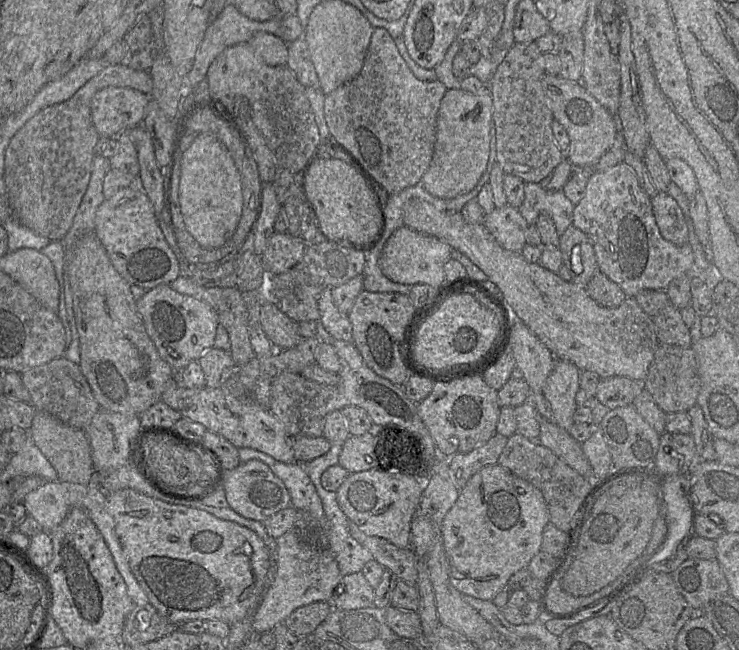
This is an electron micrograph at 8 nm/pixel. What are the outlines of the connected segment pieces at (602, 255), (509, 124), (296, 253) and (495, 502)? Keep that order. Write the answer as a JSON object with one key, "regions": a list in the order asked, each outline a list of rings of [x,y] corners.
{"regions":[[[[623,162],[591,174],[584,197],[574,207],[572,225],[591,239],[598,271],[616,283],[628,298],[635,298],[643,290],[666,290],[672,280],[694,270],[691,246],[689,243],[676,245],[662,237],[653,214],[651,197],[641,187],[633,169]]],[[[536,42],[515,43],[498,65],[487,85],[493,102],[494,127],[496,132],[496,163],[505,174],[521,178],[525,183],[540,183],[564,160],[552,132],[554,117],[543,100],[543,79],[550,74],[545,69],[544,53]]],[[[274,233],[261,258],[267,271],[279,275],[301,264],[306,250],[307,242],[302,237]]],[[[488,465],[474,474],[460,490],[458,499],[447,512],[441,525],[440,531],[443,538],[446,557],[448,560],[449,577],[453,586],[462,594],[469,595],[481,600],[492,601],[495,596],[506,587],[510,577],[517,571],[526,568],[531,559],[541,551],[543,529],[549,522],[549,513],[541,492],[531,483],[514,475],[509,469],[499,465]]]]}

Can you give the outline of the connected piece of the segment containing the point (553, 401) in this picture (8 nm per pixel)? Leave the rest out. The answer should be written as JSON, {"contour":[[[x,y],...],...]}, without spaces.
{"contour":[[[555,360],[554,367],[542,388],[550,405],[554,422],[569,433],[577,406],[575,396],[579,388],[580,370],[566,360]]]}

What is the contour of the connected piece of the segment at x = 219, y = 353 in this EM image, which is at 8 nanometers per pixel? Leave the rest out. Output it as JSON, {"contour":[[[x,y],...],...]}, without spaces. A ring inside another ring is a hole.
{"contour":[[[212,347],[197,360],[205,376],[205,386],[218,388],[222,386],[237,370],[229,351]]]}

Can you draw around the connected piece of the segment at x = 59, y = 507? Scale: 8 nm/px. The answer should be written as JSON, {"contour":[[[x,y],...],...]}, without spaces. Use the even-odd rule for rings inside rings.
{"contour":[[[56,480],[47,482],[29,492],[24,497],[22,503],[25,506],[27,515],[33,517],[41,525],[42,532],[46,533],[52,533],[61,524],[73,507],[84,508],[103,536],[113,556],[115,566],[127,586],[128,595],[136,606],[145,605],[148,603],[147,595],[131,572],[126,553],[124,552],[123,546],[115,531],[114,519],[106,510],[106,496],[109,493],[110,492],[104,492],[99,487],[88,486],[88,484]]]}

